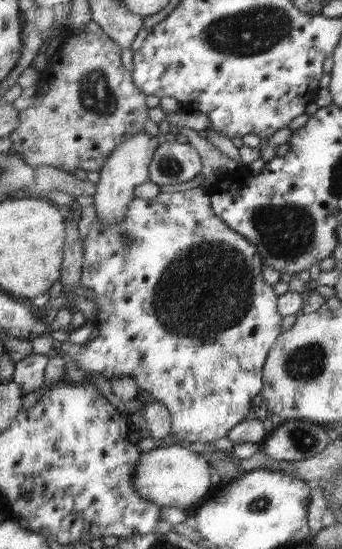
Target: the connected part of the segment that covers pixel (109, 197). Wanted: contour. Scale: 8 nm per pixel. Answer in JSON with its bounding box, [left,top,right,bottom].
[93,132,162,227]

